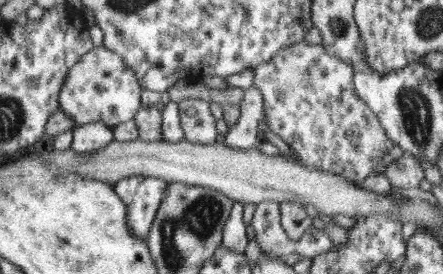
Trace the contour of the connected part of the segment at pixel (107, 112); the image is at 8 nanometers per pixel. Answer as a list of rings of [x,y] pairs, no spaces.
[[[102,45],[87,52],[78,64],[70,68],[62,90],[59,91],[59,104],[61,105],[59,109],[63,110],[67,116],[71,116],[71,120],[75,122],[74,128],[77,128],[77,124],[81,126],[81,124],[89,124],[89,122],[103,122],[105,126],[114,129],[117,124],[135,118],[135,114],[141,106],[141,92],[143,92],[143,86],[131,65],[128,65],[119,53],[111,52]]]

